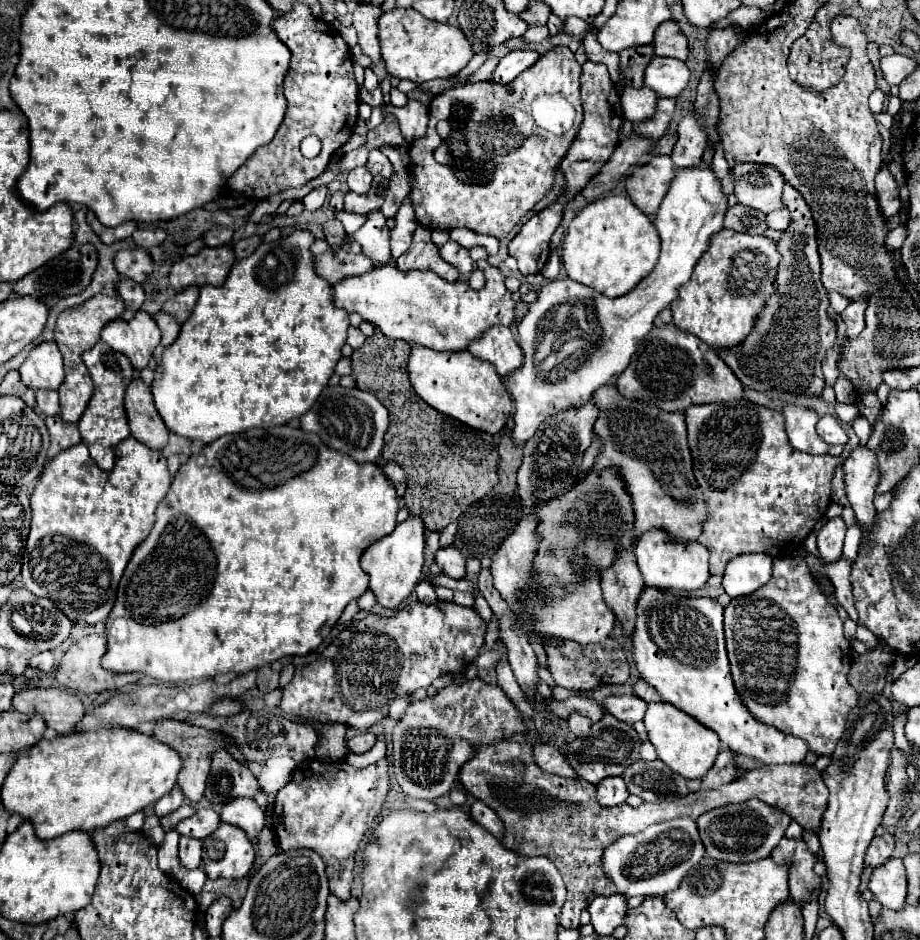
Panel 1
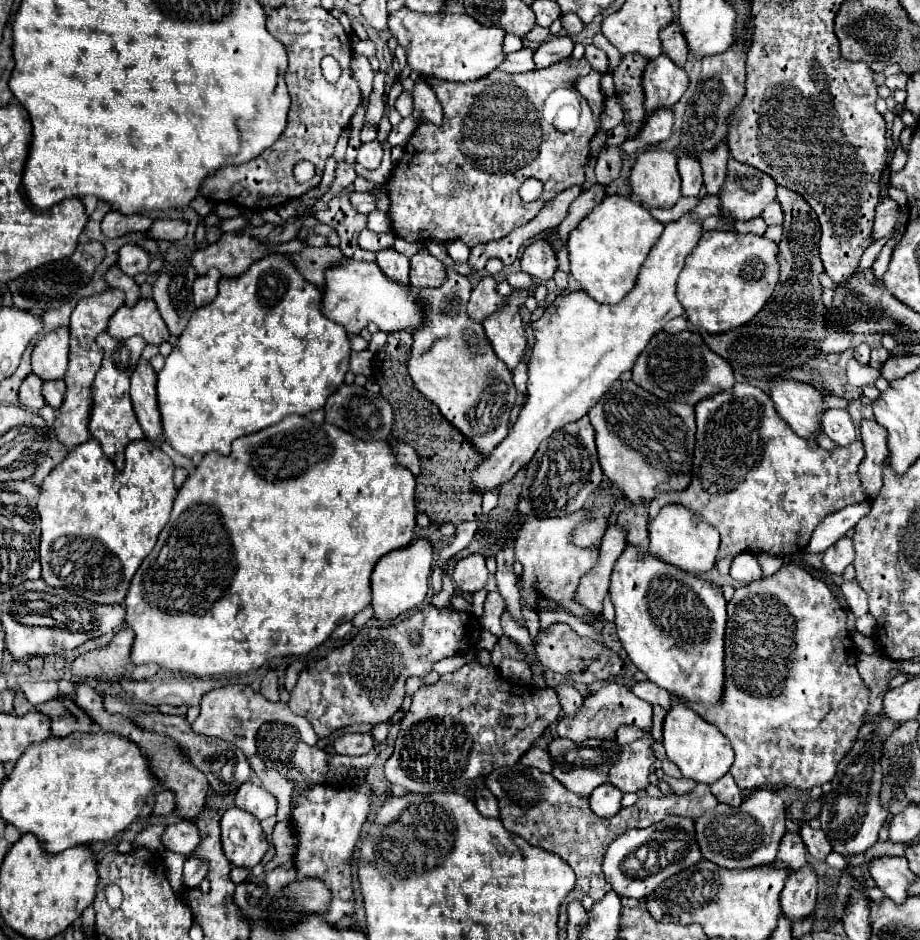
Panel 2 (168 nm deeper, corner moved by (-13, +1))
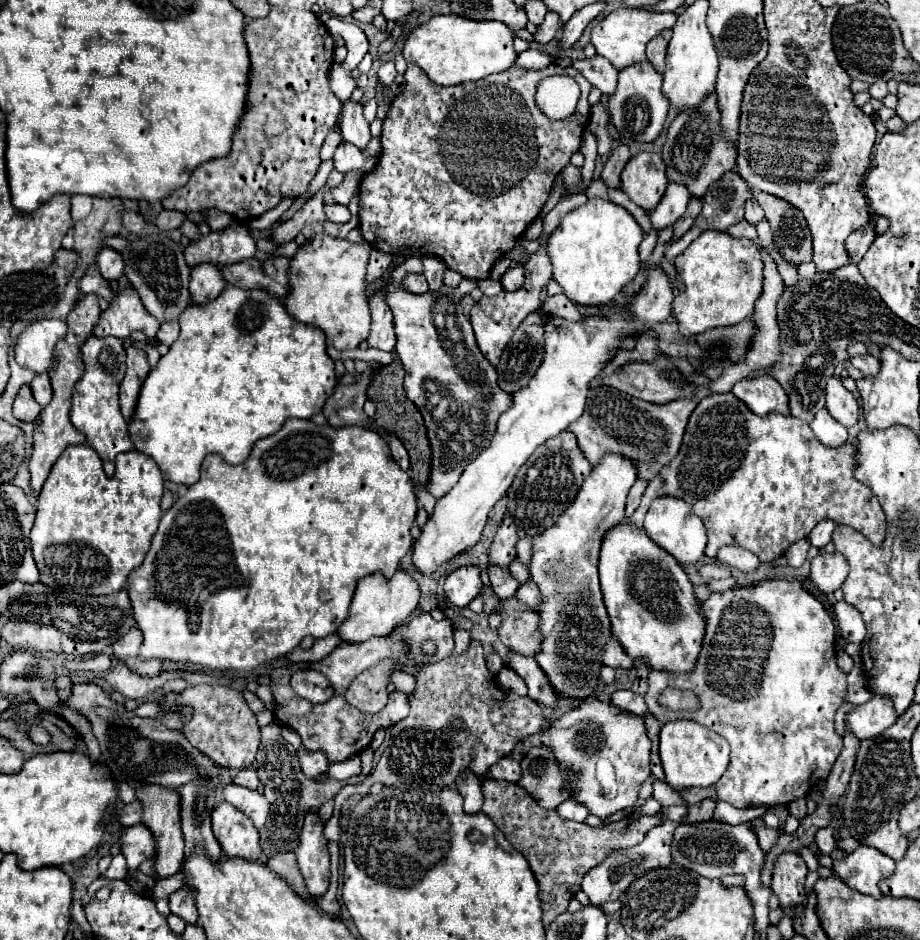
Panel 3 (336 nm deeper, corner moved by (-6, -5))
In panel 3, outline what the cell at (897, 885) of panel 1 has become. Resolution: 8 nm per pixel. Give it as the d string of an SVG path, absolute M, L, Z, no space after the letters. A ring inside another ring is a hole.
M860 846L852 854L848 854L842 860L834 860L834 872L854 890L880 898L880 880L884 876L892 876L894 872L894 860L884 856L882 852Z

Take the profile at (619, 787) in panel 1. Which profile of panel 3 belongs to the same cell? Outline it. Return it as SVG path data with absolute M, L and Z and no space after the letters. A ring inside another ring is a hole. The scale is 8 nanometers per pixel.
M572 798L564 800L564 804L558 806L558 814L566 820L576 820L576 822L584 822L590 816L588 808L584 808L584 804L580 804L578 800L572 800Z

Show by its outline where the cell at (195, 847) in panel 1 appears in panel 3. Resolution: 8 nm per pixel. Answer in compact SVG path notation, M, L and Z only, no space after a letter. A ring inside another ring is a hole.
M182 886L174 894L170 894L170 910L180 918L184 918L188 924L194 924L198 918L196 918L196 902L192 896L192 888Z

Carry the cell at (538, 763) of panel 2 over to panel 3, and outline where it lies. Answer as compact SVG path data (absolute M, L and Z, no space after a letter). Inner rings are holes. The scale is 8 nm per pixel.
M504 758L500 760L490 772L488 778L496 778L496 780L506 780L506 782L518 782L520 780L520 762L514 758Z

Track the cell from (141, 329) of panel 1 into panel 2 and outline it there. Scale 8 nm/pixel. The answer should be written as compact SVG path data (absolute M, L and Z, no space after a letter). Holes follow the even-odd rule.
M139 298L133 306L121 306L109 320L107 332L115 338L141 336L147 344L163 344L169 340L169 330L153 302L153 298Z

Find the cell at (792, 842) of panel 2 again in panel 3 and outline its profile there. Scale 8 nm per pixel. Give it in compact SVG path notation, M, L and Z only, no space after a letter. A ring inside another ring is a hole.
M762 818L752 820L752 826L754 826L756 834L758 834L760 848L762 848L764 852L770 852L770 850L772 850L772 846L776 846L776 842L778 842L778 836L780 836L780 834L778 834L778 830L768 828L768 826L764 824L764 820L762 820Z

